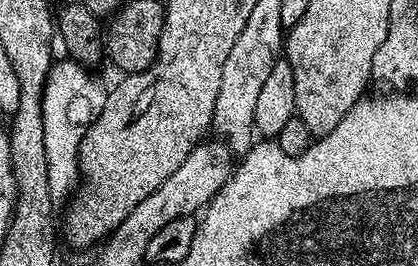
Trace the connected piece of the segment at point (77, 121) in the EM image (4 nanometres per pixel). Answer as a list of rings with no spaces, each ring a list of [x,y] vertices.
[[[57,60],[53,64],[52,70],[48,72],[48,78],[44,84],[44,94],[42,95],[42,139],[46,143],[46,167],[50,179],[50,195],[53,202],[56,203],[65,202],[77,188],[80,177],[80,144],[86,135],[86,131],[94,123],[94,119],[98,119],[106,96],[105,86],[100,86],[88,74],[91,72],[85,66],[81,65],[79,61],[63,60]]]

